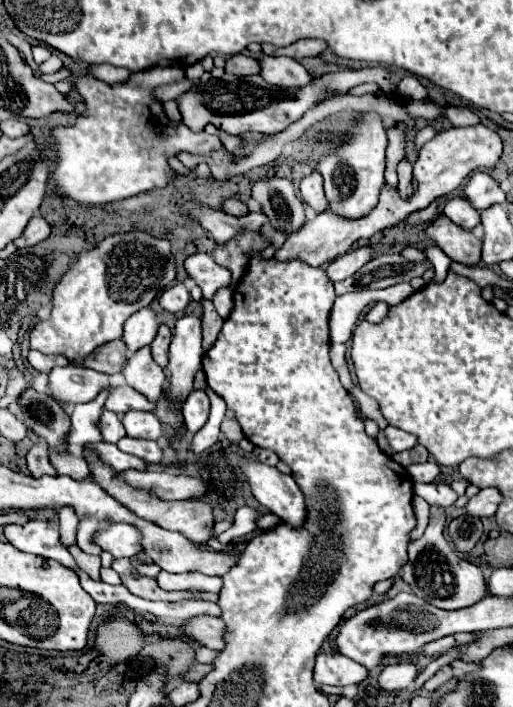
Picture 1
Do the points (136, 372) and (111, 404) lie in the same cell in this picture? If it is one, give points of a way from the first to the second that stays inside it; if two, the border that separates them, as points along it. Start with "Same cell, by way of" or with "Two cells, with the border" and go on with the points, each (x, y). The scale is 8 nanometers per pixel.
Two cells, with the border (123, 382), (144, 395), (148, 401), (156, 404)

